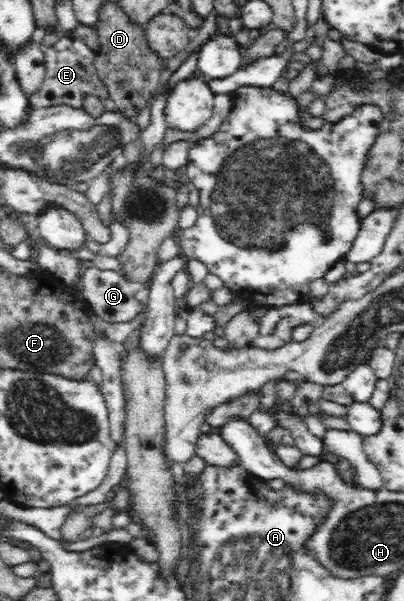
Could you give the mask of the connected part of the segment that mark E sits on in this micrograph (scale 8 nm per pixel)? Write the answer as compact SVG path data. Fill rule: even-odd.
M67 35L49 46L43 56L46 76L39 91L28 97L31 106L37 108L64 104L81 108L87 95L94 95L99 99L109 96L107 86L96 68L96 54L84 40Z

